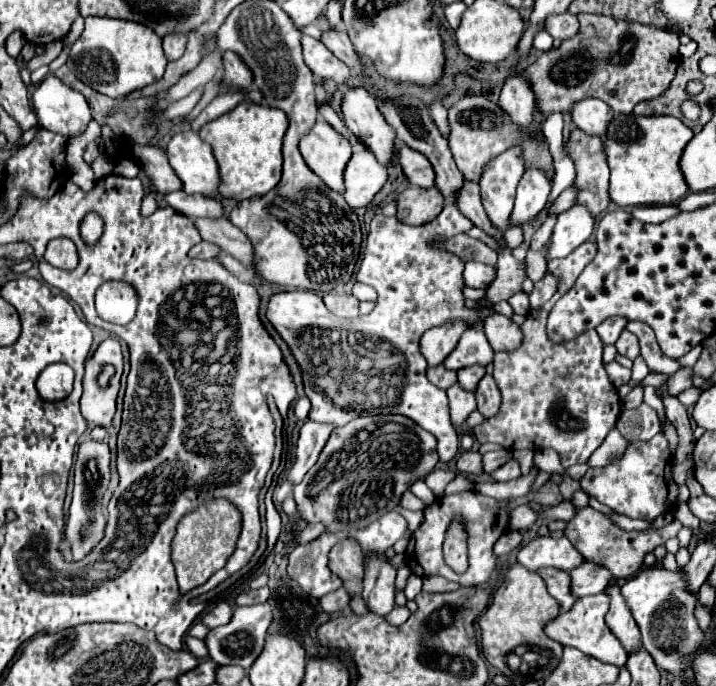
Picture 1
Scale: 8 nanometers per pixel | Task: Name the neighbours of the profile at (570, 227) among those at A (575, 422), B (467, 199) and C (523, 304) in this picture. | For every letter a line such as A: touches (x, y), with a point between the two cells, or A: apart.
A: touches (569, 253)
B: apart
C: apart

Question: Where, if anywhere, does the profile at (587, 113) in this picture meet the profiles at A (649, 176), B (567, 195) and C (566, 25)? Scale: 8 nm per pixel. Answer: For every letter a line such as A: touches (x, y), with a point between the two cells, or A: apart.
A: touches (607, 125)
B: apart
C: apart

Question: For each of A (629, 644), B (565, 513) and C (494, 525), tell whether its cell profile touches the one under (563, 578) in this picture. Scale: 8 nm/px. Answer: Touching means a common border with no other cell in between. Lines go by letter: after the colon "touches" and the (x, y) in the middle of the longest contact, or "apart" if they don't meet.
A: apart
B: apart
C: apart

